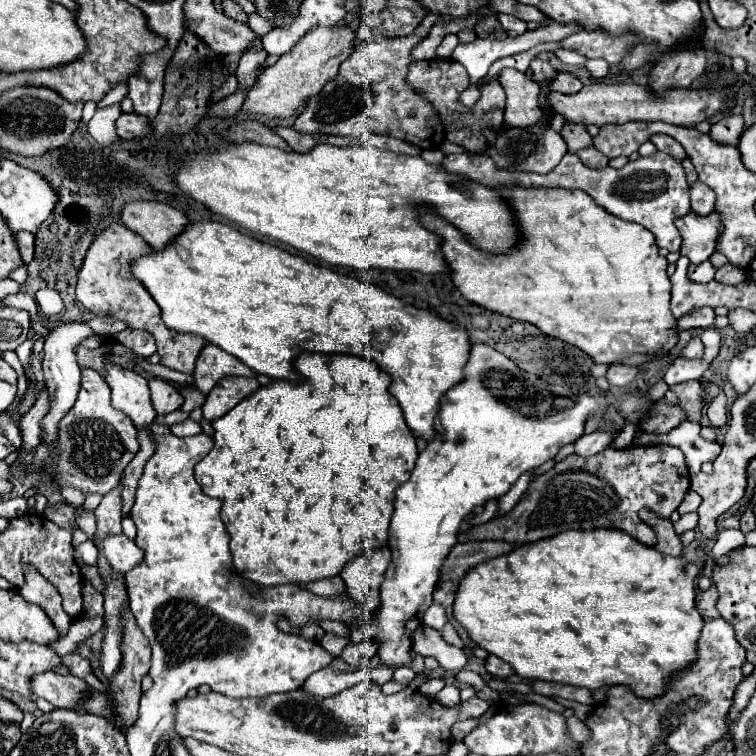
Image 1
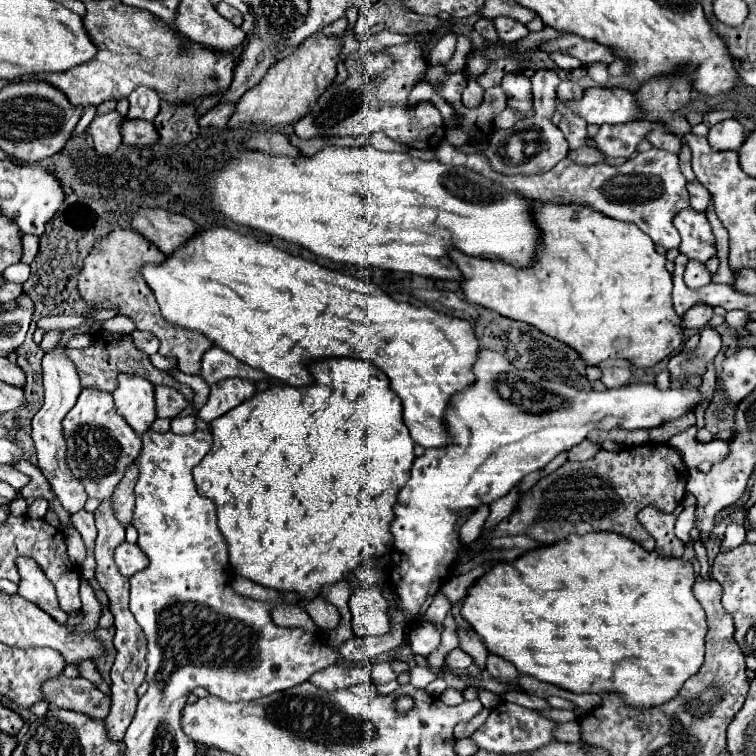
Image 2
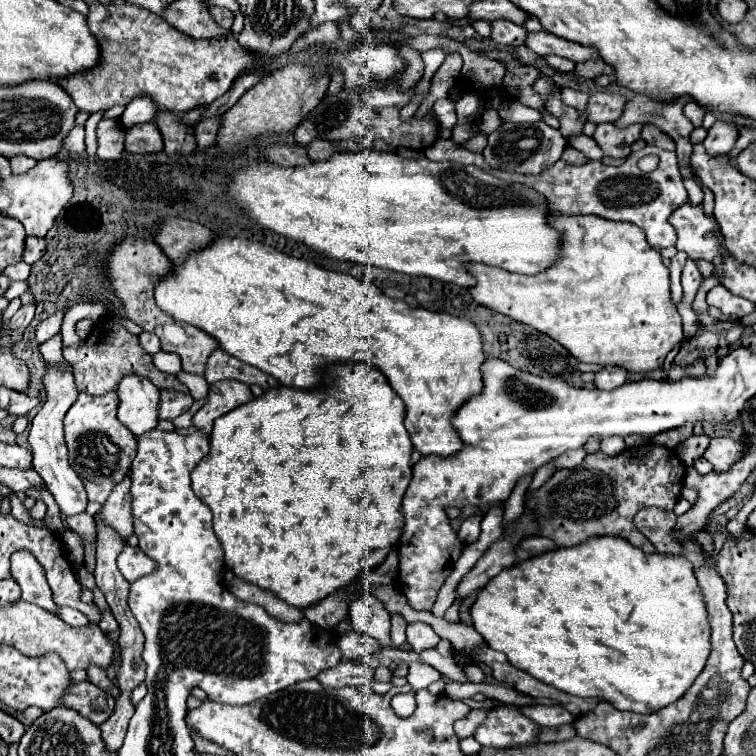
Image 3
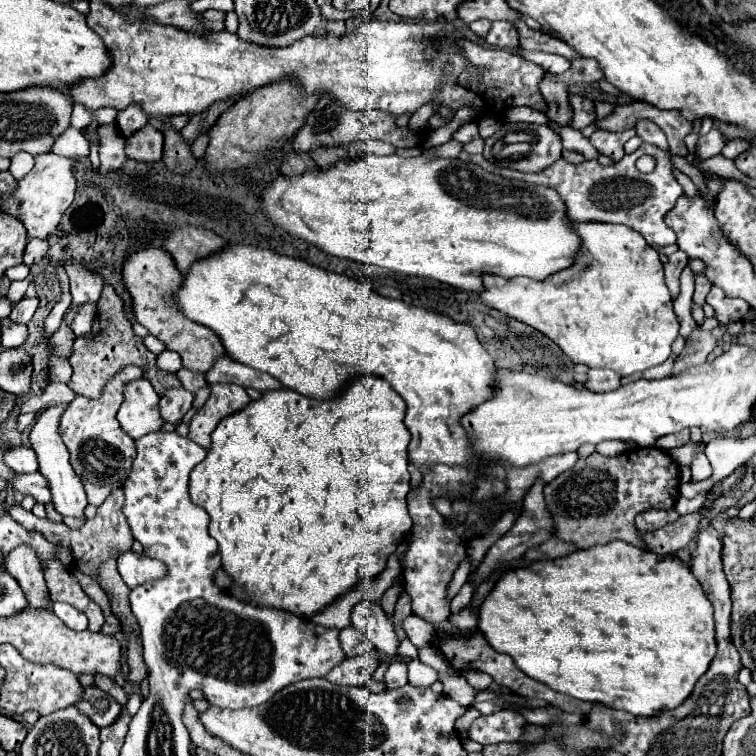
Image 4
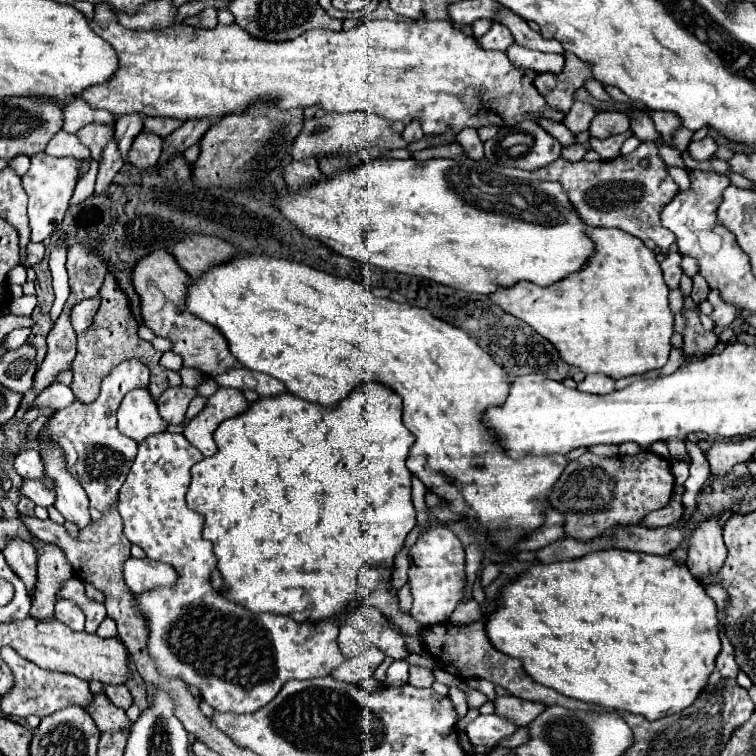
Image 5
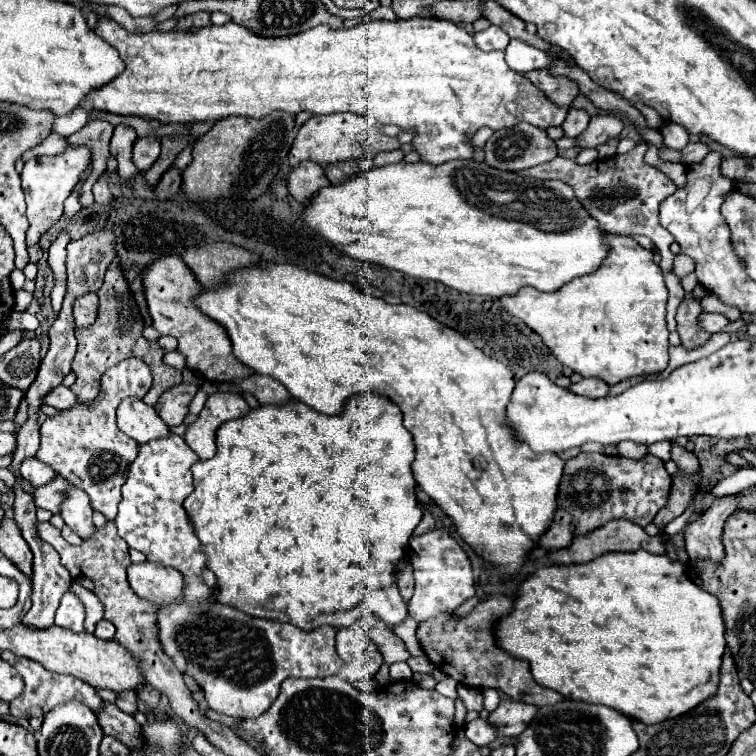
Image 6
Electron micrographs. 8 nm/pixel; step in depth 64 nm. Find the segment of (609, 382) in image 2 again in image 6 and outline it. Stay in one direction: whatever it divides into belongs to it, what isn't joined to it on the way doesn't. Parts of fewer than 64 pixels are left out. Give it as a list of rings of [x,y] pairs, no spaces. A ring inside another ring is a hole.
[[[584,378],[576,384],[572,384],[568,388],[572,394],[578,394],[578,396],[588,396],[588,398],[604,398],[606,392],[608,392],[608,384],[604,384],[602,380],[596,380],[596,378]]]

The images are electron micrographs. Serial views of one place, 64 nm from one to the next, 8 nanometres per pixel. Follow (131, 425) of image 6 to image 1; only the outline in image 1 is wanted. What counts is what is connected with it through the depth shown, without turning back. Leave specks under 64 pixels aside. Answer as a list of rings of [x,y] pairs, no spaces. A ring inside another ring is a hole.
[[[108,368],[106,382],[112,390],[112,406],[130,416],[138,430],[154,422],[156,412],[150,400],[150,386],[146,378],[124,368]]]

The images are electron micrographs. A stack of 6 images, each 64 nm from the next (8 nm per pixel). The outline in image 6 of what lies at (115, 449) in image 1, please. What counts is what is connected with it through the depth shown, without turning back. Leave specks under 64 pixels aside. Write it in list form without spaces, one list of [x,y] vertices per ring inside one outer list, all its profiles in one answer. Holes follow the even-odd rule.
[[[128,358],[102,376],[102,396],[92,408],[76,406],[64,410],[58,416],[46,418],[40,426],[40,448],[36,458],[52,466],[70,484],[82,488],[90,496],[92,508],[102,512],[108,520],[116,518],[118,502],[122,500],[120,488],[126,482],[130,464],[138,456],[138,446],[126,444],[126,434],[116,426],[116,408],[124,398],[144,398],[150,386],[150,368],[138,358]]]

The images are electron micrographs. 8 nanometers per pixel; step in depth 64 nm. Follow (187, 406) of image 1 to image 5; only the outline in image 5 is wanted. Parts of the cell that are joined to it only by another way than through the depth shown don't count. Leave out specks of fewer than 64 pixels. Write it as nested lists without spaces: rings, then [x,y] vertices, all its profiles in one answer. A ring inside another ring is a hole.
[[[112,272],[106,274],[106,280],[100,288],[100,310],[94,318],[94,324],[90,326],[90,330],[78,334],[78,354],[72,362],[72,372],[74,372],[74,382],[72,382],[72,392],[76,396],[76,400],[82,402],[92,402],[96,400],[98,392],[100,392],[100,382],[102,378],[120,362],[130,360],[130,358],[138,358],[142,364],[146,364],[150,368],[150,394],[154,396],[152,400],[156,400],[166,388],[170,386],[178,386],[180,384],[180,374],[168,368],[160,366],[160,356],[162,352],[158,352],[150,342],[142,340],[138,336],[138,322],[132,316],[130,304],[128,304],[128,296],[120,290],[116,278]]]

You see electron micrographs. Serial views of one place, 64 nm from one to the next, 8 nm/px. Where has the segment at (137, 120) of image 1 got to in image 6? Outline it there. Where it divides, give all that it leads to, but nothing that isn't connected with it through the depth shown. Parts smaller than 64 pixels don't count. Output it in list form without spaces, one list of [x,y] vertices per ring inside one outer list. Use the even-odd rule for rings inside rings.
[[[152,136],[146,138],[138,138],[134,144],[134,164],[146,172],[156,158],[160,156],[160,140],[152,140]]]

